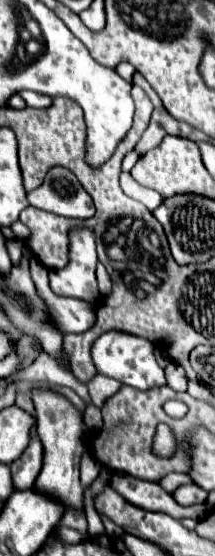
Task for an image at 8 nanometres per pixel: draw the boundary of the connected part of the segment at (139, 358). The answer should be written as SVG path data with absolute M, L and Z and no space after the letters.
M105 332L101 338L95 340L91 354L93 354L93 362L99 370L99 374L115 378L127 386L137 388L137 390L151 390L151 388L167 384L165 372L157 364L153 350L155 350L153 344L139 336L131 336L125 332Z

